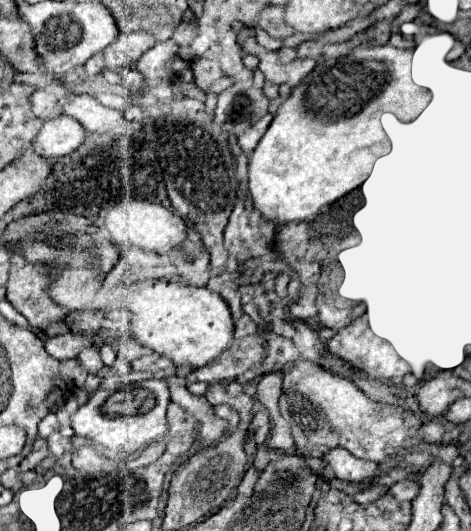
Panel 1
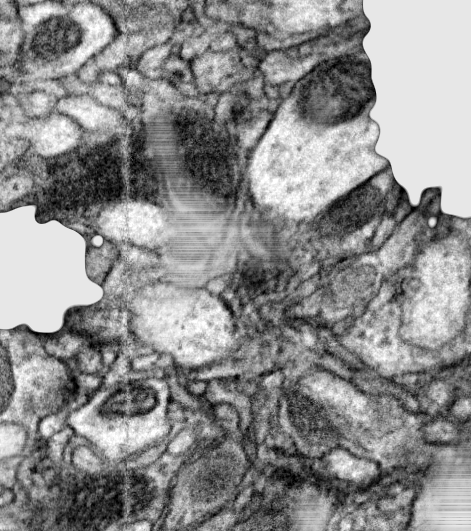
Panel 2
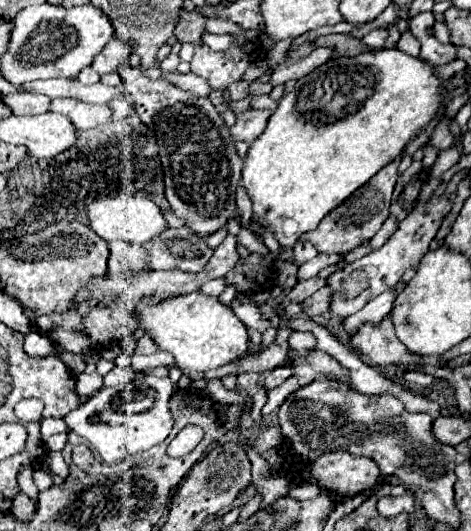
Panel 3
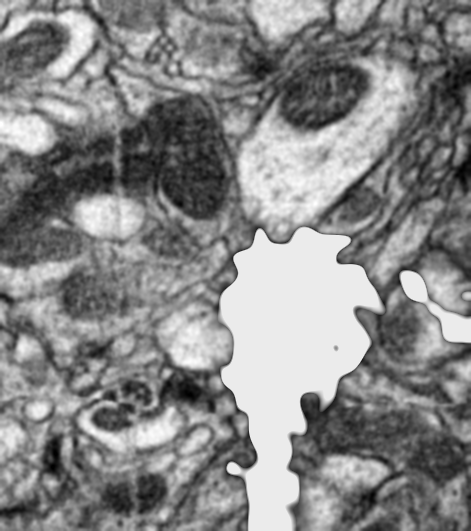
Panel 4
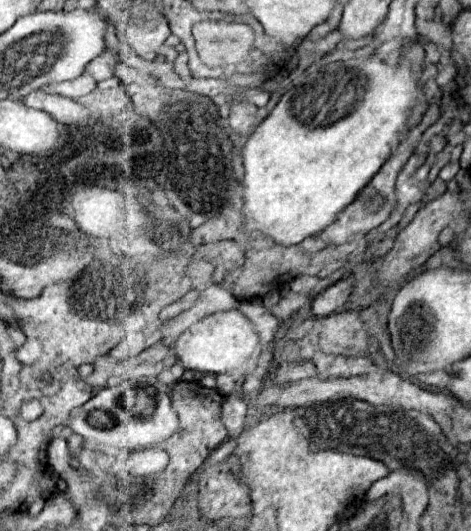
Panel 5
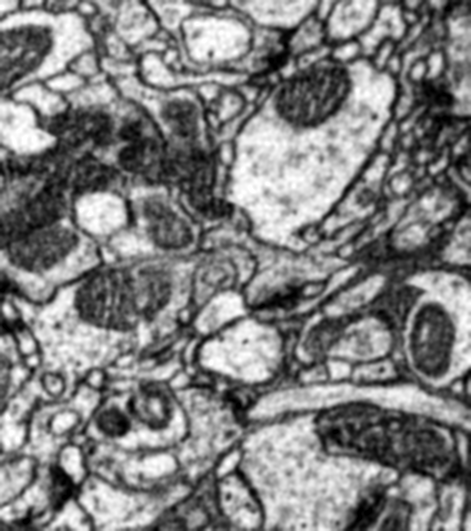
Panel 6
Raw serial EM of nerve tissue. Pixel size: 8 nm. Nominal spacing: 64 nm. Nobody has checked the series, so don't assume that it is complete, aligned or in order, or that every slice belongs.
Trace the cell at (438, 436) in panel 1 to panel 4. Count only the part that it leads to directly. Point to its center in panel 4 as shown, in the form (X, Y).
(469, 430)

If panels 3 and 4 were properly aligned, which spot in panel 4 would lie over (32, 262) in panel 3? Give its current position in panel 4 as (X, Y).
(23, 262)

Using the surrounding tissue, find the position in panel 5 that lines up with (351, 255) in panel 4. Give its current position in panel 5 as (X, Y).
(360, 255)

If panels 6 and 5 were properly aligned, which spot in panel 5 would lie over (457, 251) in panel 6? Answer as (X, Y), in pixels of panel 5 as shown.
(468, 256)

